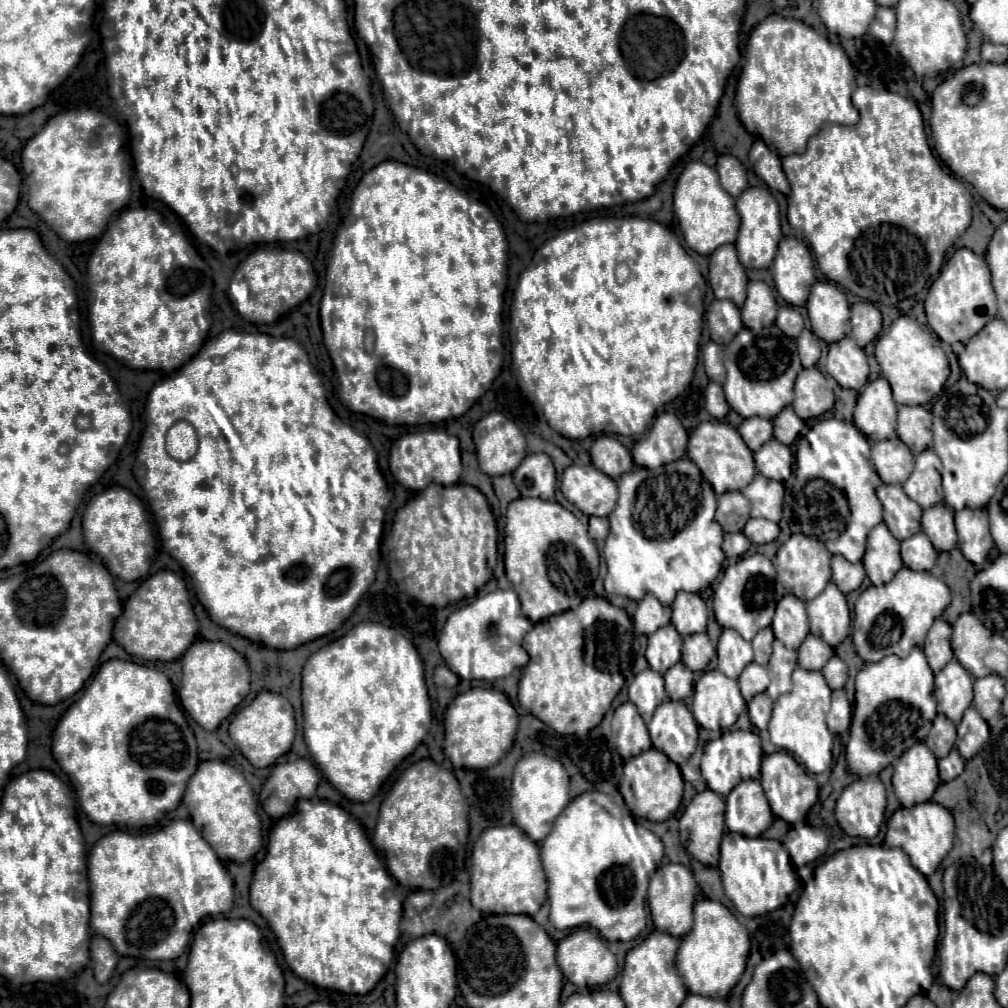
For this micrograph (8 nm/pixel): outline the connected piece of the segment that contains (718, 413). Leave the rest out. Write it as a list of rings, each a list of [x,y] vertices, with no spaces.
[[[710,382],[708,388],[706,388],[706,410],[716,418],[716,420],[722,420],[730,406],[726,404],[726,396],[722,392],[722,386],[716,384],[716,382]]]

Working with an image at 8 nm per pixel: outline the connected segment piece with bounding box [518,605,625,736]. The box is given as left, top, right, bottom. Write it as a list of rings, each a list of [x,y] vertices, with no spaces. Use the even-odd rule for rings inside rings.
[[[580,605],[575,610],[554,614],[528,632],[524,646],[530,654],[530,662],[520,678],[518,700],[524,710],[540,718],[558,734],[584,736],[600,724],[625,678],[621,673],[611,675],[584,662],[584,626],[576,614],[578,608]]]

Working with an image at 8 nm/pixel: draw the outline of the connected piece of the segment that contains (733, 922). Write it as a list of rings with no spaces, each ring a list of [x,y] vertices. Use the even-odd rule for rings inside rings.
[[[698,900],[694,904],[694,926],[682,938],[676,956],[676,968],[686,988],[692,994],[724,1000],[738,984],[750,952],[748,930],[736,920],[736,916],[720,902]]]

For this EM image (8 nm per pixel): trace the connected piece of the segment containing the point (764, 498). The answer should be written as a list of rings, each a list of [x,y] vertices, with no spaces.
[[[756,474],[752,484],[742,488],[742,494],[752,504],[750,516],[766,518],[766,520],[772,520],[772,522],[780,520],[782,502],[784,502],[784,486],[780,482],[764,478],[762,474]]]

